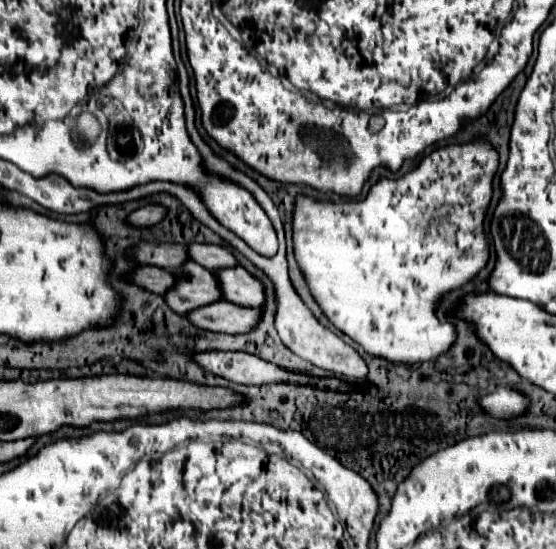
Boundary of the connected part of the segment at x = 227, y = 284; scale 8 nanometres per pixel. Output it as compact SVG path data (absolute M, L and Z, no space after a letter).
M223 268L213 270L213 276L221 280L221 292L225 292L225 300L241 306L261 306L265 300L263 284L253 278L243 268Z

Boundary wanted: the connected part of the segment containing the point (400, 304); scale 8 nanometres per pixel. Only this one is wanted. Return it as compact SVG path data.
M473 138L465 144L449 144L443 148L433 150L429 156L421 158L415 170L407 172L401 178L379 178L365 200L361 202L331 202L331 200L313 200L309 196L299 196L295 210L293 210L293 250L295 260L301 268L301 274L305 276L309 284L311 296L317 300L321 312L327 316L327 320L341 330L345 336L349 336L353 342L361 344L363 350L371 356L385 358L389 362L401 362L401 364L417 364L417 362L429 362L437 360L439 356L445 356L451 346L457 342L457 326L451 318L439 318L437 310L443 300L453 290L459 290L465 284L471 284L481 270L485 270L489 262L489 238L485 234L485 216L491 204L493 196L493 178L499 168L499 152L495 146L485 138Z

